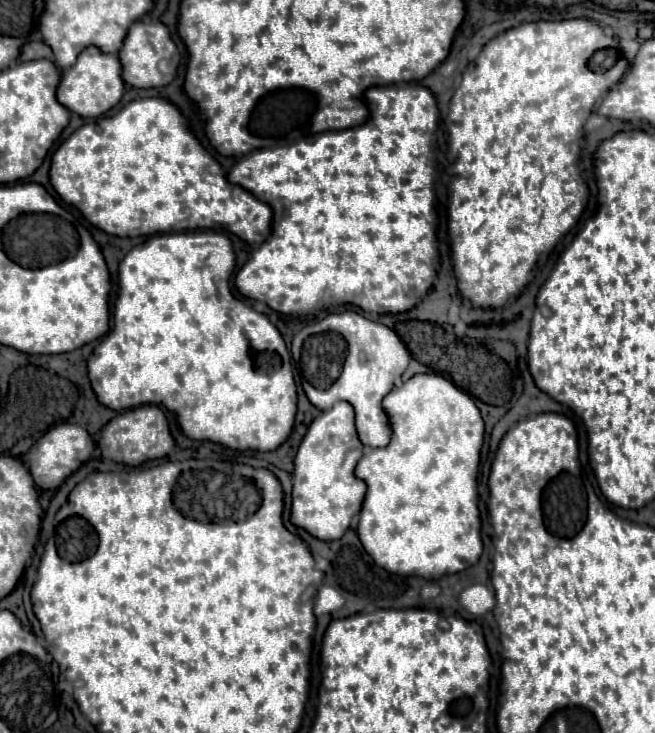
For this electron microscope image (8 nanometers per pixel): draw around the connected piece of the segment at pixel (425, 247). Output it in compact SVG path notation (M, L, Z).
M403 85L403 87L371 87L365 93L365 101L369 107L369 119L363 125L341 129L341 131L325 131L311 139L303 139L293 145L263 149L245 155L231 171L229 181L241 185L251 191L257 199L269 203L273 207L273 233L271 237L251 255L251 259L237 273L235 285L237 289L249 297L267 303L271 309L279 313L309 313L315 309L329 309L335 305L357 305L369 313L403 313L413 309L419 299L433 287L433 279L437 275L437 213L435 213L435 177L437 177L437 123L439 123L439 107L435 95L423 85Z

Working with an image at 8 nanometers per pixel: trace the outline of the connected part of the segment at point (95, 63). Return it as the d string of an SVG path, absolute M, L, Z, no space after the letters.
M91 45L79 53L73 67L63 71L63 79L57 89L57 99L69 111L73 111L81 117L99 117L121 101L123 91L125 91L125 81L121 77L119 57L103 53L99 47Z

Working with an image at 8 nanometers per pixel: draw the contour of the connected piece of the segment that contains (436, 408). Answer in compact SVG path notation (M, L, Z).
M417 373L383 399L383 409L389 413L393 427L391 443L383 448L364 447L355 469L357 477L367 483L367 495L357 527L363 547L377 565L397 575L437 579L475 565L483 551L475 485L485 423L473 397L461 391L445 375Z

